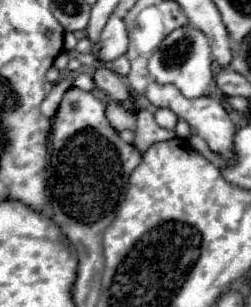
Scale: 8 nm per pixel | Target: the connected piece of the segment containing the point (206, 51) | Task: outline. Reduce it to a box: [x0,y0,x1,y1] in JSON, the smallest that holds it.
[148,25,212,99]

